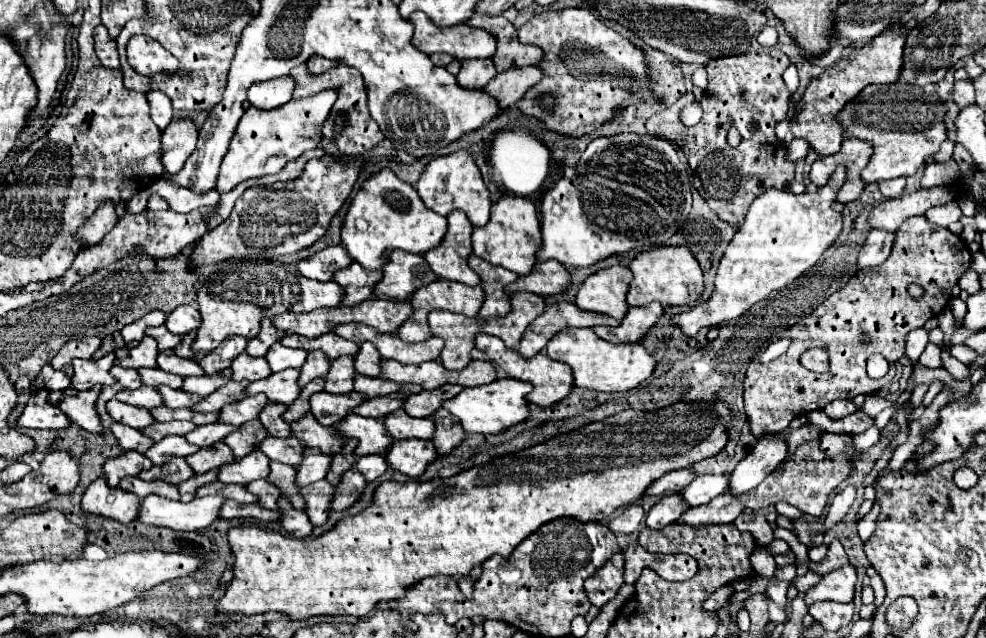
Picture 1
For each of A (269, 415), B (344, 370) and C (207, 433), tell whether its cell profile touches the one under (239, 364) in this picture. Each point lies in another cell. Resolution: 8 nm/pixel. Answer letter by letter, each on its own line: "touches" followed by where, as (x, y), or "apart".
A: apart
B: apart
C: apart

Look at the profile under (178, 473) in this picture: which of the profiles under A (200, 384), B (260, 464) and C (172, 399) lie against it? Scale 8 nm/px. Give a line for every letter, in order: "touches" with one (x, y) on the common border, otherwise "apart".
A: apart
B: apart
C: apart

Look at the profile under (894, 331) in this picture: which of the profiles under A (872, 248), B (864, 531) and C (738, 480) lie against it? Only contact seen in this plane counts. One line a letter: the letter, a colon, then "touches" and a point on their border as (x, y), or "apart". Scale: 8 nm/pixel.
A: touches (886, 259)
B: apart
C: touches (766, 431)

